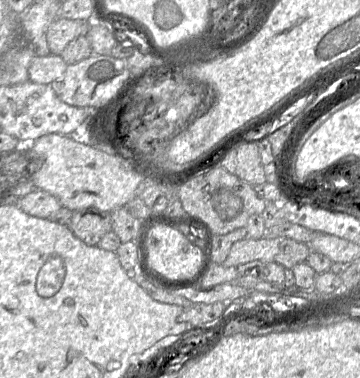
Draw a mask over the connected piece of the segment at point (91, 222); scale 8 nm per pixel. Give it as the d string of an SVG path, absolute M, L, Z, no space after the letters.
M97 208L73 211L68 226L84 243L95 246L107 232L112 230L111 212Z

